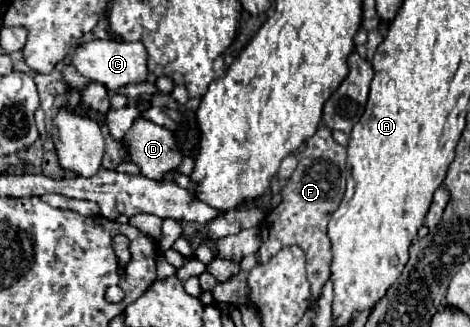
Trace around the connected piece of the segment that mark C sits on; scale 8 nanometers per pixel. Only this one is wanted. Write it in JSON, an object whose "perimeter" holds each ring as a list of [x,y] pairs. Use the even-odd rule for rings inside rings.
{"perimeter":[[[93,39],[77,47],[73,65],[83,77],[89,77],[91,81],[101,83],[107,89],[117,89],[129,83],[143,83],[147,79],[147,57],[149,57],[147,49],[141,41],[123,43],[123,41],[113,41],[113,39],[107,39],[107,41]]]}

